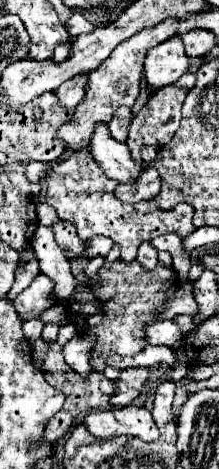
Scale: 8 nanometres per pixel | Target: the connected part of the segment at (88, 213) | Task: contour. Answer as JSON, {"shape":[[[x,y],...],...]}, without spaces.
{"shape":[[[75,153],[67,161],[53,165],[47,175],[47,203],[57,211],[59,219],[69,221],[75,225],[77,235],[81,239],[93,235],[107,235],[121,247],[121,261],[129,263],[135,261],[137,249],[141,243],[151,241],[165,233],[177,233],[181,239],[195,231],[193,227],[193,207],[189,203],[181,203],[171,211],[161,209],[153,199],[139,201],[139,203],[123,203],[115,197],[117,181],[109,179],[101,167],[93,161],[89,153]]]}

